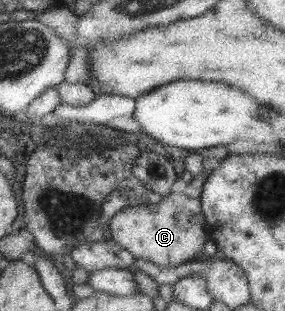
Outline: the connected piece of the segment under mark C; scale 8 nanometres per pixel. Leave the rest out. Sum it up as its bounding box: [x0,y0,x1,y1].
[109,165,212,268]

